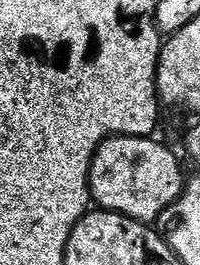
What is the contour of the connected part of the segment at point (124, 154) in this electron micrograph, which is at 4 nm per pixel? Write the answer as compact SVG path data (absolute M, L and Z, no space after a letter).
M110 137L96 146L87 165L87 189L102 210L144 222L145 217L159 212L165 201L173 203L180 198L183 180L177 157L155 142L147 137Z

